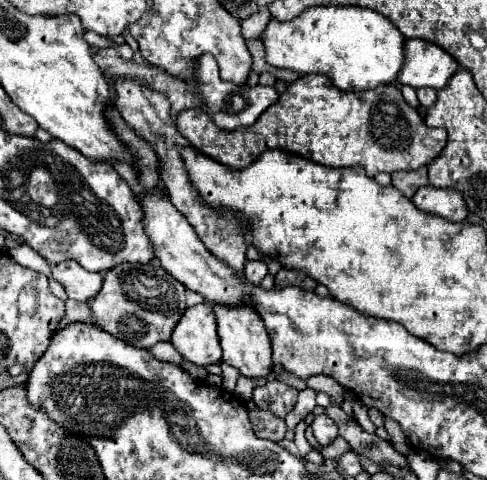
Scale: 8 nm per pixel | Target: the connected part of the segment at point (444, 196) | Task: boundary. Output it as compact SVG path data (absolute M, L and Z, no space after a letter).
M424 186L414 194L412 202L422 212L436 214L450 222L462 222L468 216L468 210L466 210L466 204L464 204L460 192L456 192L452 188Z

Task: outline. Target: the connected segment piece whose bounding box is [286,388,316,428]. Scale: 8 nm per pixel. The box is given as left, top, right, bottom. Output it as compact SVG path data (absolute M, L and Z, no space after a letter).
M312 388L302 390L300 396L298 396L298 402L296 402L296 406L294 406L294 410L286 416L288 428L294 428L300 420L304 420L306 414L314 410L314 406L316 406L316 390L312 390Z

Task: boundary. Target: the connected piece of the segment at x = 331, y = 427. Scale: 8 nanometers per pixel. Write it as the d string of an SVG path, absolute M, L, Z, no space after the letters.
M320 414L314 418L312 422L312 428L314 428L314 436L318 440L320 446L328 446L336 436L338 436L338 428L336 428L336 422L332 422L328 416Z

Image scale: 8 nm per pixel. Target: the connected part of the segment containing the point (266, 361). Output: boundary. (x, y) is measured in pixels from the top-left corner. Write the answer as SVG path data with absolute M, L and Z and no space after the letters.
M214 304L212 306L214 316L216 316L216 324L218 324L218 336L220 336L220 346L222 346L222 360L234 368L240 370L240 374L250 376L250 378L260 378L260 376L268 376L272 370L272 348L270 348L270 338L266 334L264 322L260 318L260 314L256 312L254 306L250 304L238 304L234 306L226 306L226 304Z

